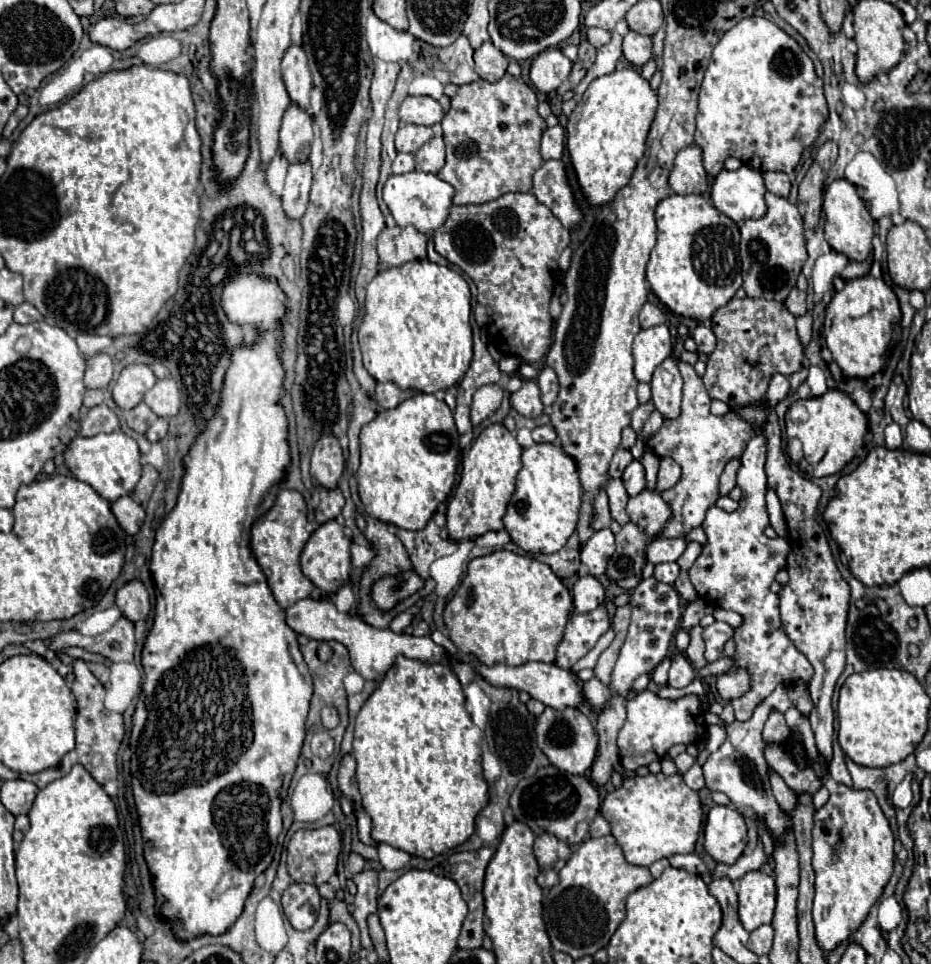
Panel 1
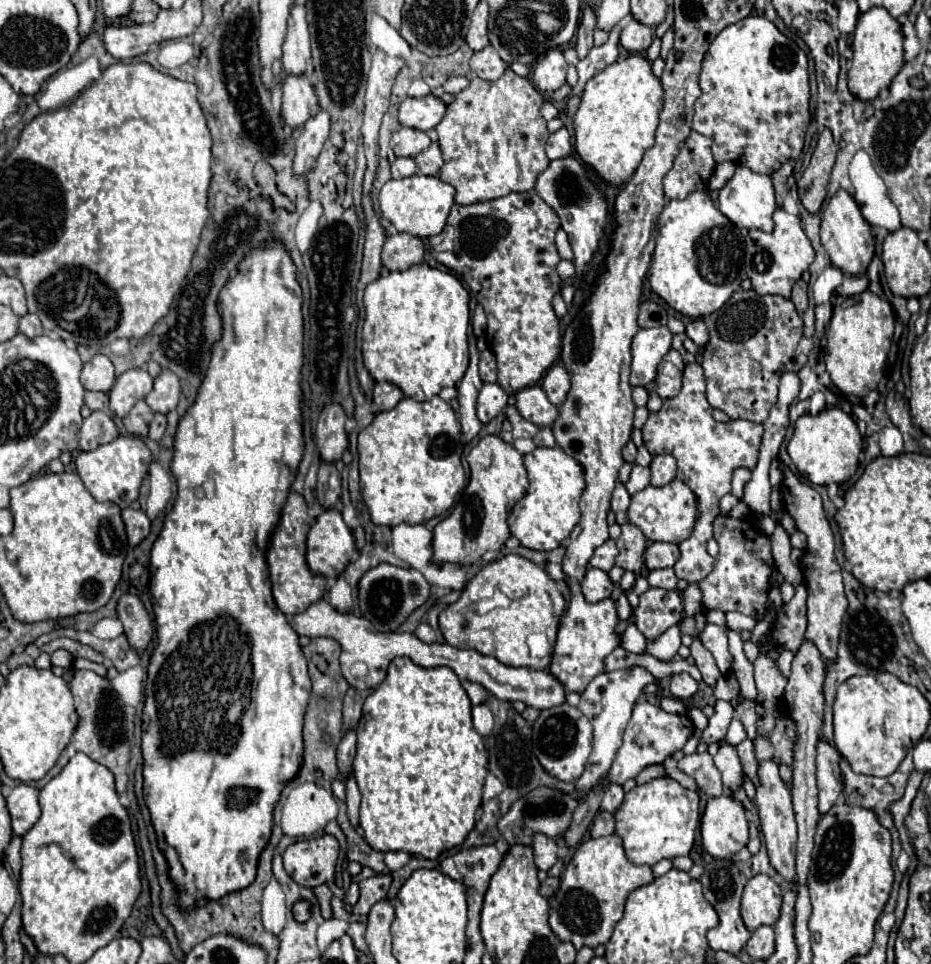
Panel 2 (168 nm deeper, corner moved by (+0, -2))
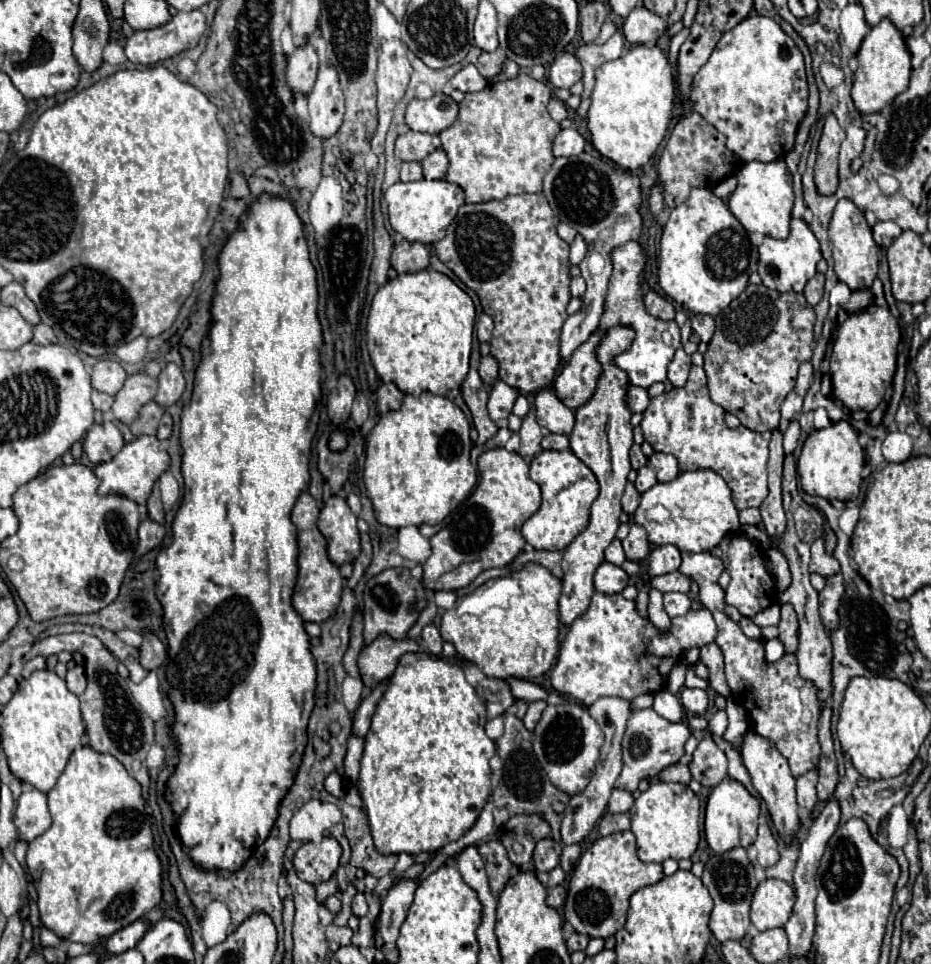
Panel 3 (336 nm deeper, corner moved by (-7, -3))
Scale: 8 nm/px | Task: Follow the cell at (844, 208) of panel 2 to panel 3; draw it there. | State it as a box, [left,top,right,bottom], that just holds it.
[828,200,878,292]

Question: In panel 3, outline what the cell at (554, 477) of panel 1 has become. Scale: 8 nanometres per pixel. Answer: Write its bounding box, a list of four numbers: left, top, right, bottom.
[522,450,598,550]

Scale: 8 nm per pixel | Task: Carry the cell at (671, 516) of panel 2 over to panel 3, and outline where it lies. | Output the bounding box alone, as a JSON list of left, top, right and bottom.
[634,470,740,552]

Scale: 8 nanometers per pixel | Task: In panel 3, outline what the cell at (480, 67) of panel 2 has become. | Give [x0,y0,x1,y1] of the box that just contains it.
[476,48,506,78]

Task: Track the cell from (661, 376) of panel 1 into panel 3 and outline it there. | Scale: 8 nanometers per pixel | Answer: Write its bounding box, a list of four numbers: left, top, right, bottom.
[668,348,692,388]

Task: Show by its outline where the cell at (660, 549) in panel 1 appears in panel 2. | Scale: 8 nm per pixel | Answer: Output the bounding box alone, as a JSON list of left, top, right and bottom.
[645,543,679,571]

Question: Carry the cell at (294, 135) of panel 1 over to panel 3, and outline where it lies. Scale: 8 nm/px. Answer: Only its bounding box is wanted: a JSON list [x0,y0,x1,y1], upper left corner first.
[286,42,318,94]

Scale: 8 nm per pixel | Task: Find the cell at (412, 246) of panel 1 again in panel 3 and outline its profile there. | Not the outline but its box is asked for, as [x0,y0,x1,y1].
[392,240,430,274]

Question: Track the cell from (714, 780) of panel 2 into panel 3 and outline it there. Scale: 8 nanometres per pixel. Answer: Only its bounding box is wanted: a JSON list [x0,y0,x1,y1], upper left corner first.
[690,734,726,786]

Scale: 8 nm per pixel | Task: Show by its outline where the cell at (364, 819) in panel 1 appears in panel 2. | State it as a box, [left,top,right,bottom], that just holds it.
[345,777,361,829]

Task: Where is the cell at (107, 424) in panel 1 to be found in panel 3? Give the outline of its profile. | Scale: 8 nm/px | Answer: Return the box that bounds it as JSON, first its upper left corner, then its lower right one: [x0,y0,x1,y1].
[84,422,124,466]

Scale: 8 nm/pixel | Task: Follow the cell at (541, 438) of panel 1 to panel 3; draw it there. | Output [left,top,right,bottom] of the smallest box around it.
[542,434,570,450]

